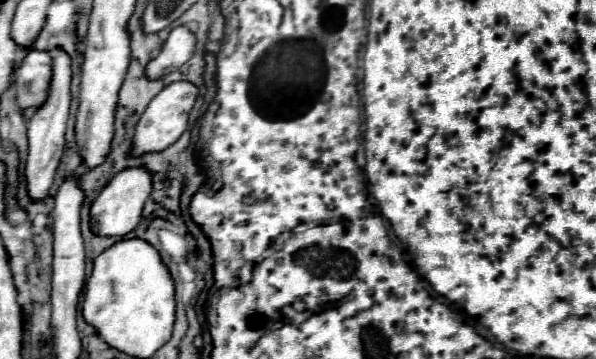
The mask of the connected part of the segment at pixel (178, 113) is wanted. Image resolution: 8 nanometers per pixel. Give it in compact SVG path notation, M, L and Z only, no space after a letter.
M186 80L172 82L160 94L156 94L156 98L148 104L148 108L144 110L144 114L136 126L136 138L134 138L134 148L132 148L132 150L136 150L136 156L142 152L160 152L160 150L168 148L170 144L174 144L188 126L188 114L190 114L196 98L198 98L198 88Z

